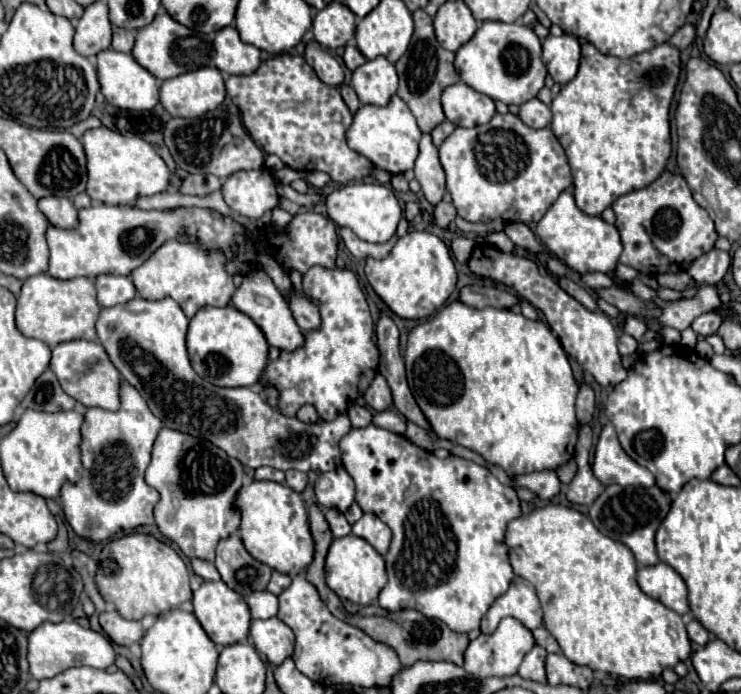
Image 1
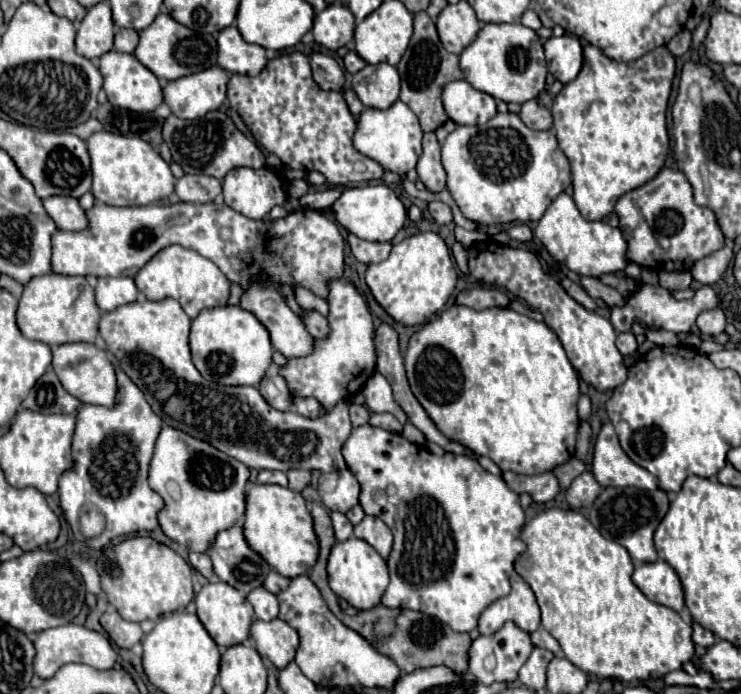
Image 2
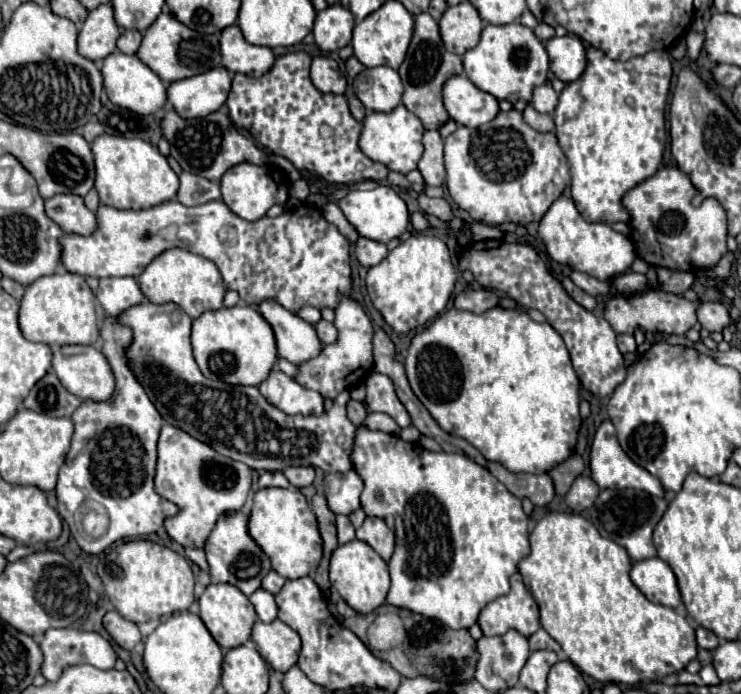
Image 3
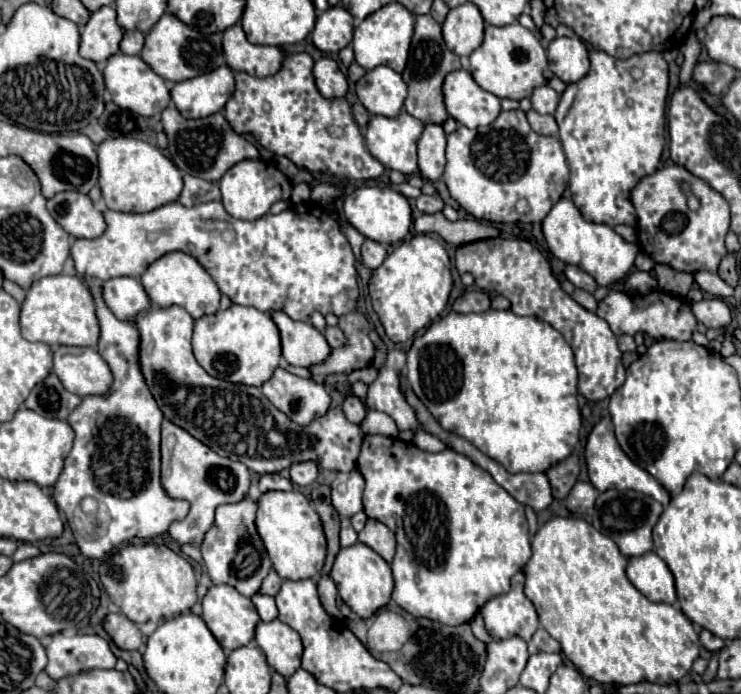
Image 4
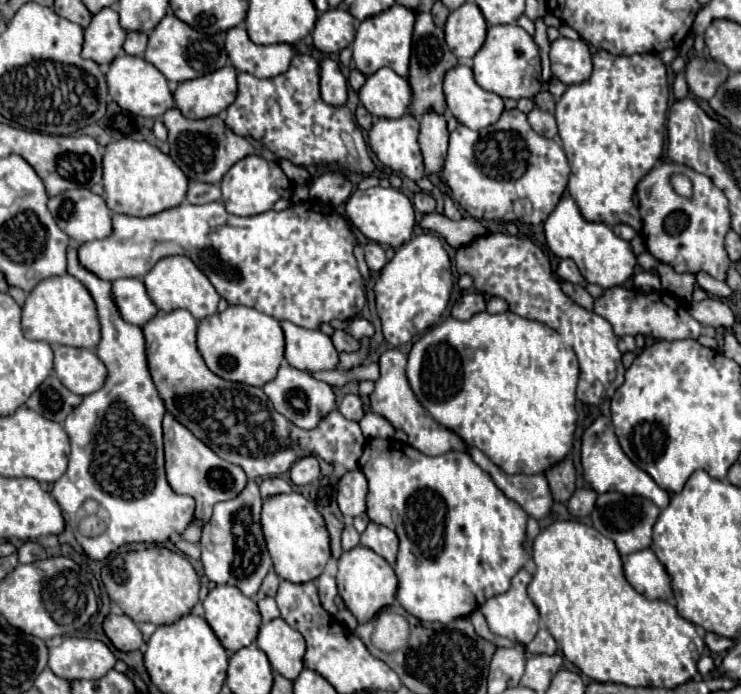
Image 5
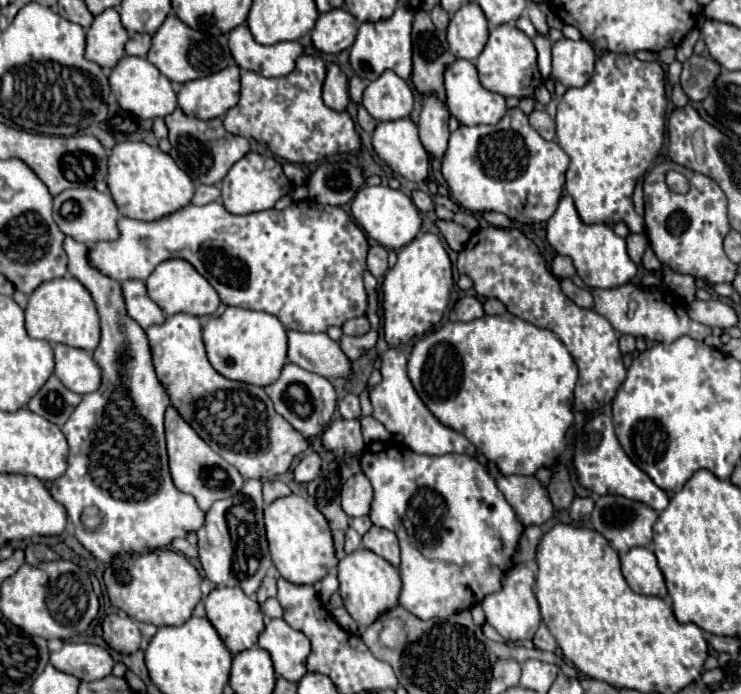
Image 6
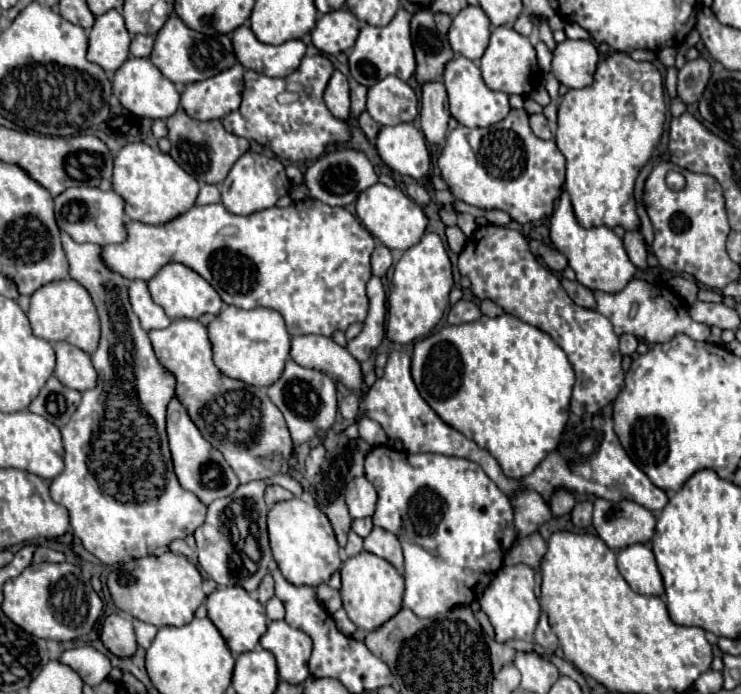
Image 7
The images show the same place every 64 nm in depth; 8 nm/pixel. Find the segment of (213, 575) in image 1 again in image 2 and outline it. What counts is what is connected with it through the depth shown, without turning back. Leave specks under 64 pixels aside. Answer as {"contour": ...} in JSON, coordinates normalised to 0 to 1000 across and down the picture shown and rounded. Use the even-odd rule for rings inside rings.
{"contour":[[[258,795],[254,800],[254,808],[263,821],[270,824],[278,833],[287,830],[287,816],[282,801],[278,797]]]}

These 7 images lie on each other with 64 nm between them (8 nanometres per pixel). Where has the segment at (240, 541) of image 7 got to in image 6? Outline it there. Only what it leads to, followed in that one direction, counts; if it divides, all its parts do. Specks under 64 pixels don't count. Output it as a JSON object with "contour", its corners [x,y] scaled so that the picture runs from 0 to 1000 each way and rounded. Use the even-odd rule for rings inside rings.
{"contour":[[[332,692],[329,703],[318,715],[286,726],[275,758],[267,764],[267,795],[281,836],[297,844],[321,844],[335,859],[345,856],[359,821],[367,816],[354,735],[351,692]]]}

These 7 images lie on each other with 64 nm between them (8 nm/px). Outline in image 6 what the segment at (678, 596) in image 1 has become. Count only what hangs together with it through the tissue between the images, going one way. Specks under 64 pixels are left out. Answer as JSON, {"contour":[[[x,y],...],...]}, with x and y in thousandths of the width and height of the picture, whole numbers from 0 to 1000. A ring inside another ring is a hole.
{"contour":[[[866,787],[853,790],[837,807],[839,807],[839,827],[848,844],[858,856],[888,859],[888,862],[901,859],[896,827],[888,821],[885,801],[877,790],[866,790]]]}

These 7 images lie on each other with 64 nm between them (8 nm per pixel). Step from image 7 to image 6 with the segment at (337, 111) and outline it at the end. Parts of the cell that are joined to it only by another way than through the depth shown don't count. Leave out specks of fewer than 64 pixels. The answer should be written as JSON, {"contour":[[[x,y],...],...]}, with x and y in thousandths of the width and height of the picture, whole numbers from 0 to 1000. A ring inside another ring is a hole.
{"contour":[[[445,89],[440,95],[440,115],[435,127],[437,150],[448,159],[467,159],[470,150],[470,112],[462,107],[456,92]]]}

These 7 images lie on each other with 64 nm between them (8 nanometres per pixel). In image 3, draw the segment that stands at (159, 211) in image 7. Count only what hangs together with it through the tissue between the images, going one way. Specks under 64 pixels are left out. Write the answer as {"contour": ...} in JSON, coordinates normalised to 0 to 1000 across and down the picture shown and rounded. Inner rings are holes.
{"contour":[[[135,193],[124,202],[124,222],[130,236],[127,271],[132,274],[135,291],[151,300],[205,300],[227,291],[240,277],[240,254],[229,242],[227,231],[213,219],[211,210],[189,199],[167,199],[151,193]]]}

